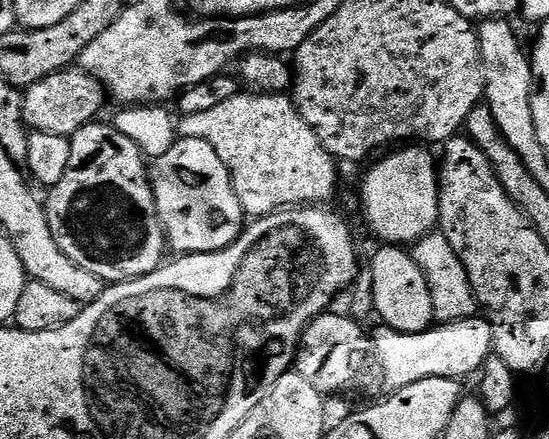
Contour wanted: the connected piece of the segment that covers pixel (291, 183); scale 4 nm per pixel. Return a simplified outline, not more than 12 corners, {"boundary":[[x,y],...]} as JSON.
{"boundary":[[287,94],[184,115],[245,216],[324,205],[337,160]]}

